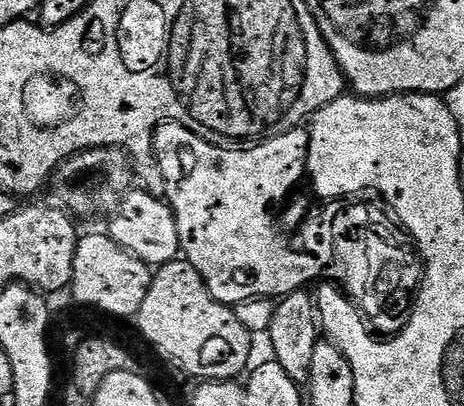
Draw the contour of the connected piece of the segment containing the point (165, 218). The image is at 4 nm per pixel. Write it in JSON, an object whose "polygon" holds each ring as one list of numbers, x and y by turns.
{"polygon":[[148,189,136,190,129,190,115,210,111,212,113,213,112,220,106,227,106,234,118,246,130,252,135,259,141,259,143,263,148,264,149,268,155,269,164,263,172,262,181,254,178,225,172,208,161,196,159,199,158,196,151,195]]}

